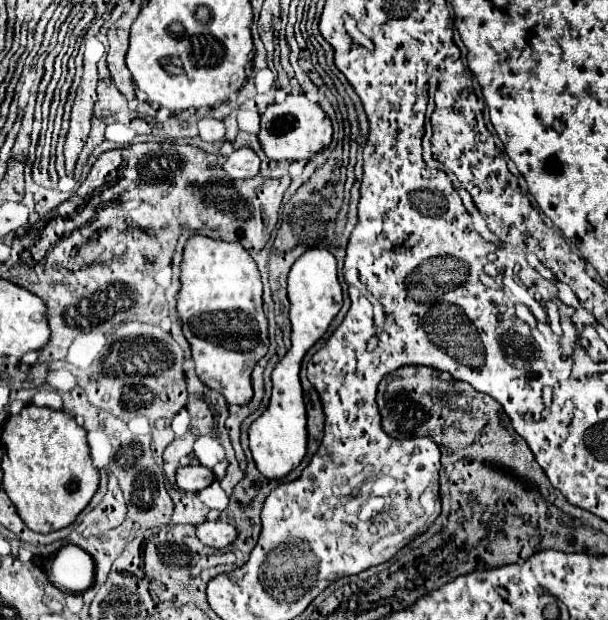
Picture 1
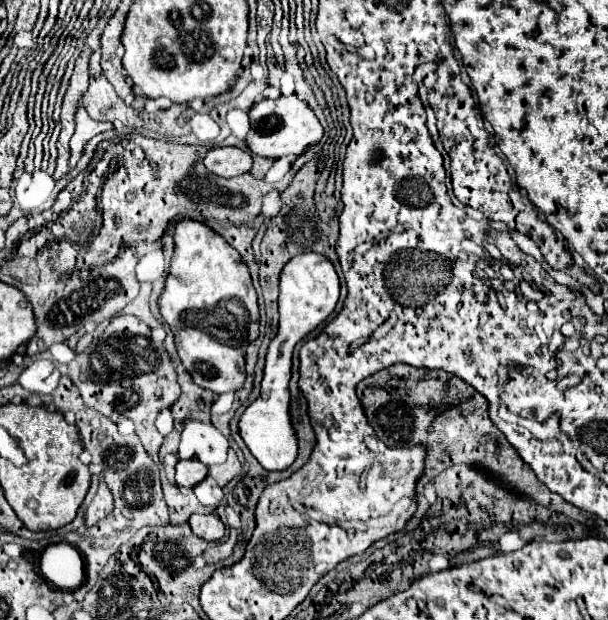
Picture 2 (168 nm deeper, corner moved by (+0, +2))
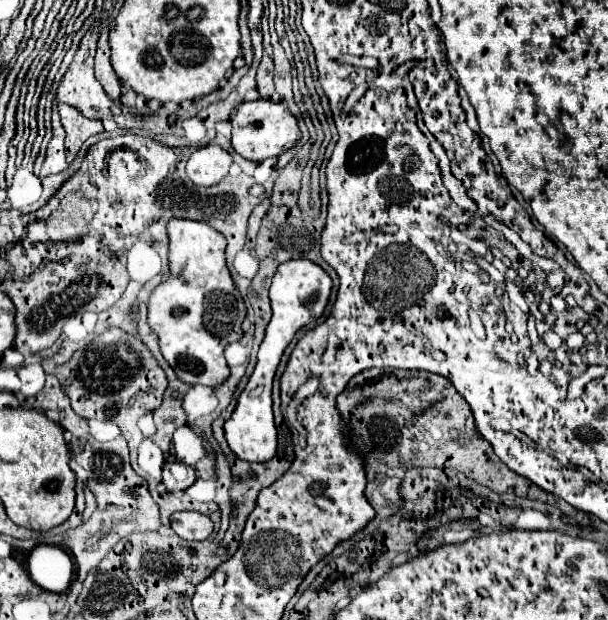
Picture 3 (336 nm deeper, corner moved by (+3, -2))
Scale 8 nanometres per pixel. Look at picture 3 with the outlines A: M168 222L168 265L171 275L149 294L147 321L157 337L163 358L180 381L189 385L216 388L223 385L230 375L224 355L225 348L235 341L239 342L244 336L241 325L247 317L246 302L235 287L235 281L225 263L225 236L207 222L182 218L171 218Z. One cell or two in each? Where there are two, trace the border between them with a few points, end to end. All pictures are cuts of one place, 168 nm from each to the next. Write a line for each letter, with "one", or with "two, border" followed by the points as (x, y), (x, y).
A: one

